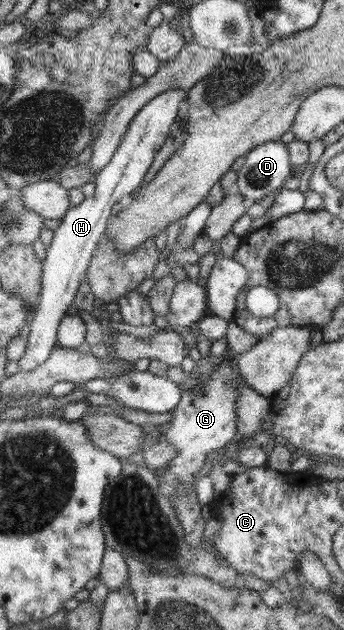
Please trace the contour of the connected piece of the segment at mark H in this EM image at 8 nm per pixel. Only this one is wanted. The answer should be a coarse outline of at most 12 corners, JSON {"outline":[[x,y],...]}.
{"outline":[[156,95],[128,125],[94,195],[60,219],[46,250],[22,371],[57,329],[106,234],[150,169],[187,99]]}

